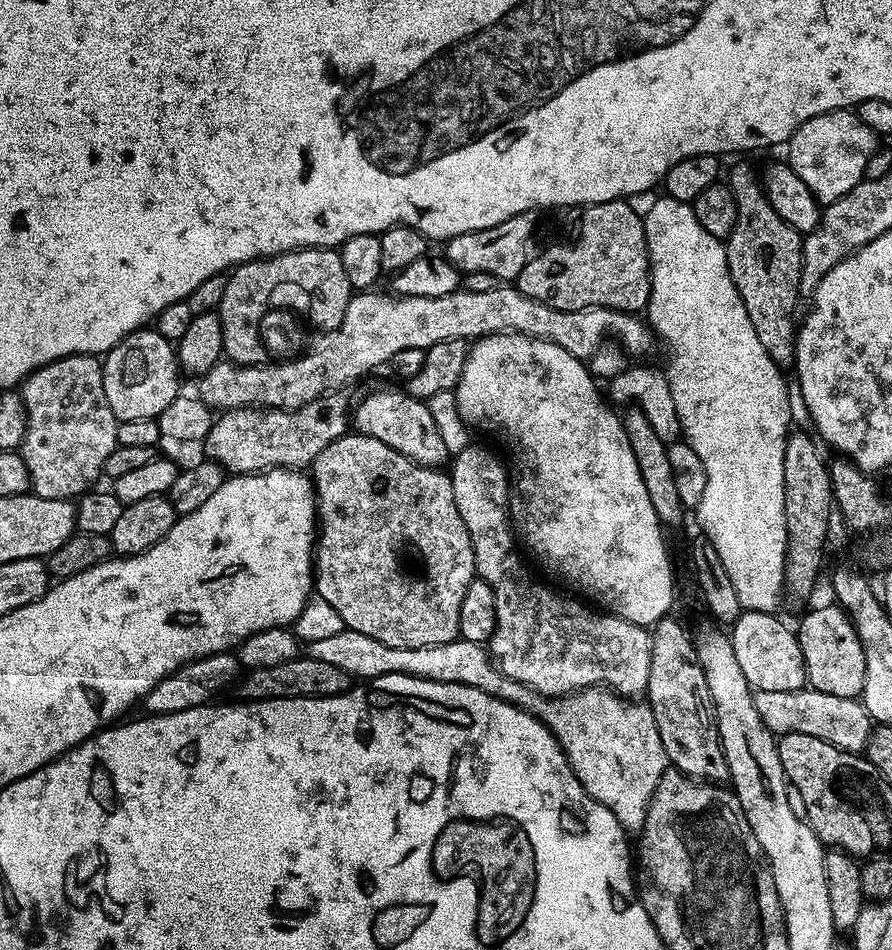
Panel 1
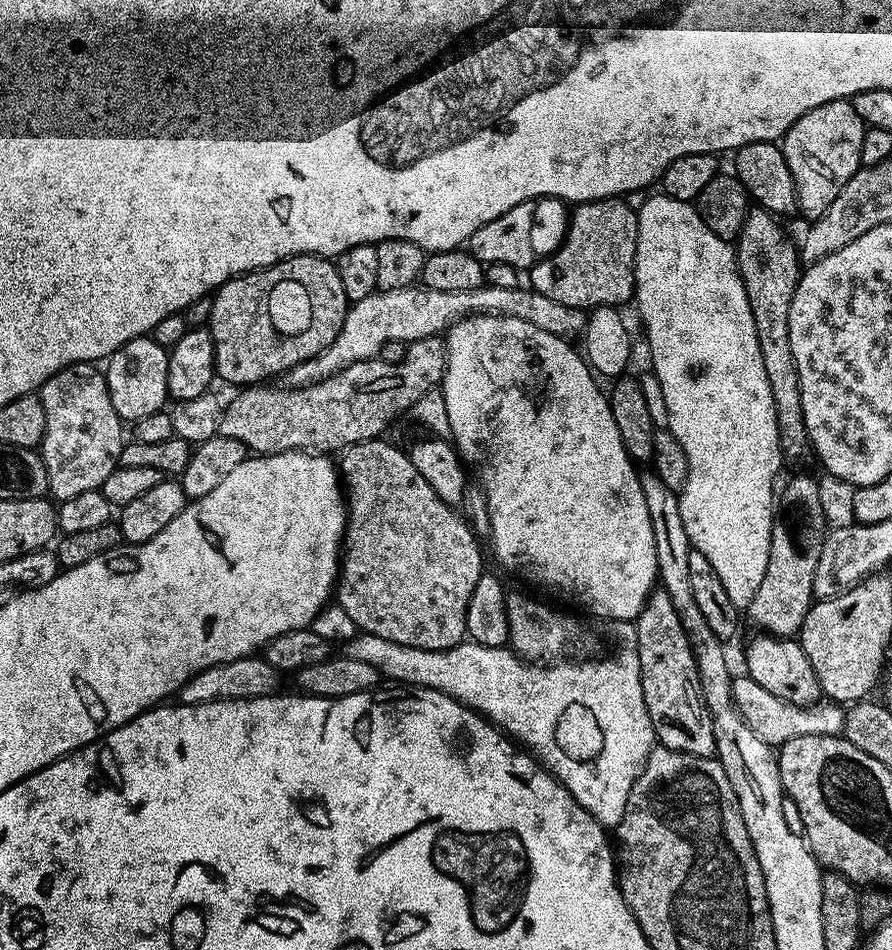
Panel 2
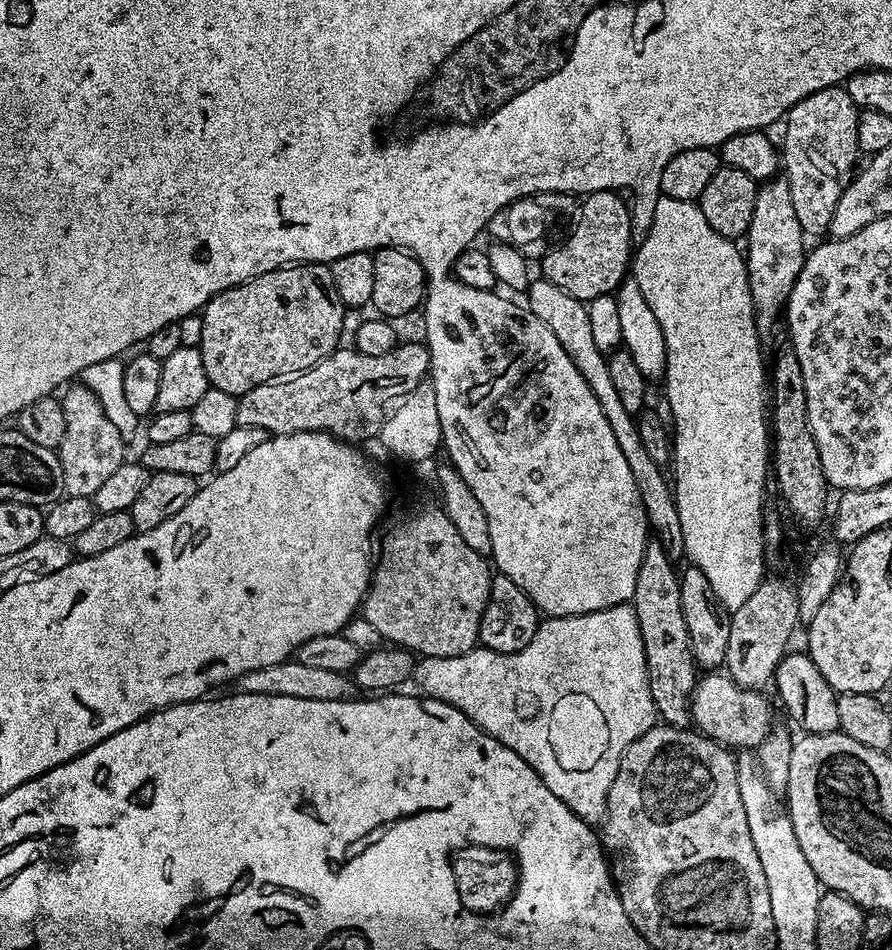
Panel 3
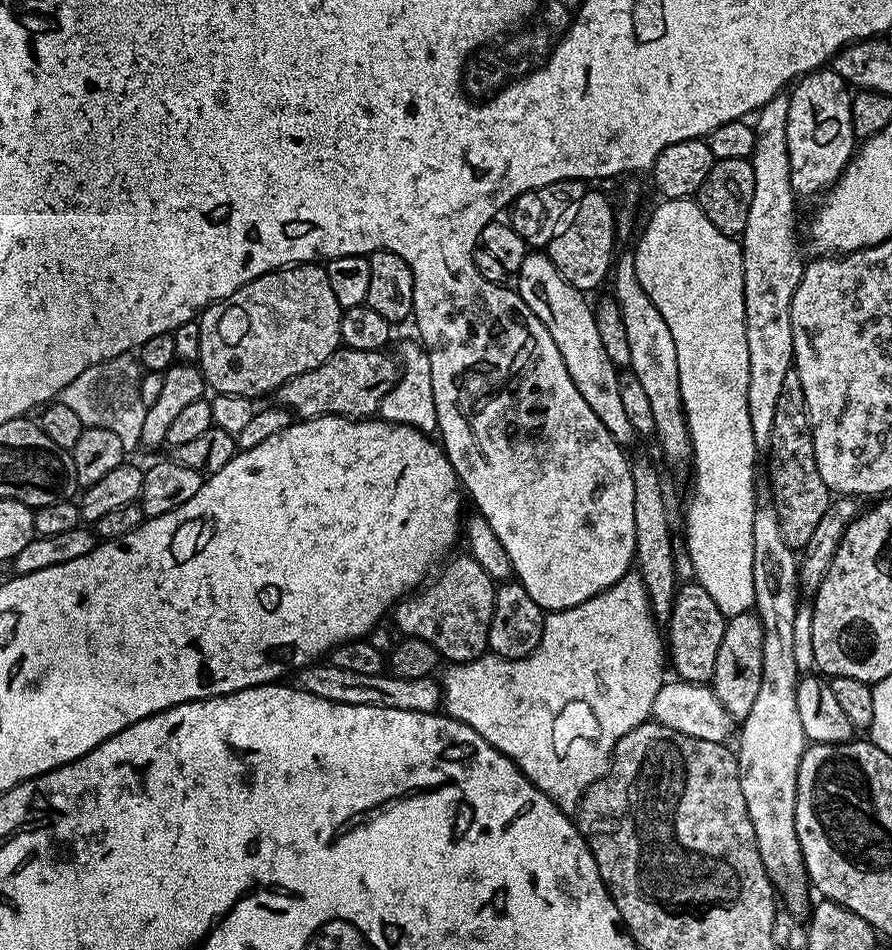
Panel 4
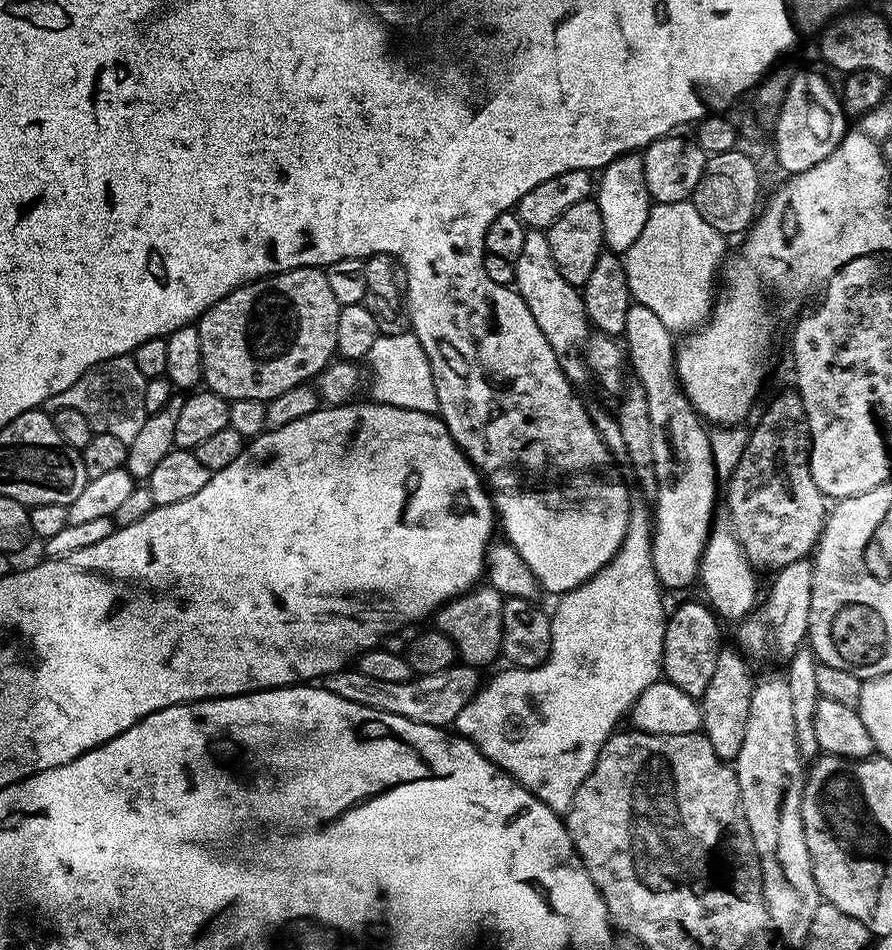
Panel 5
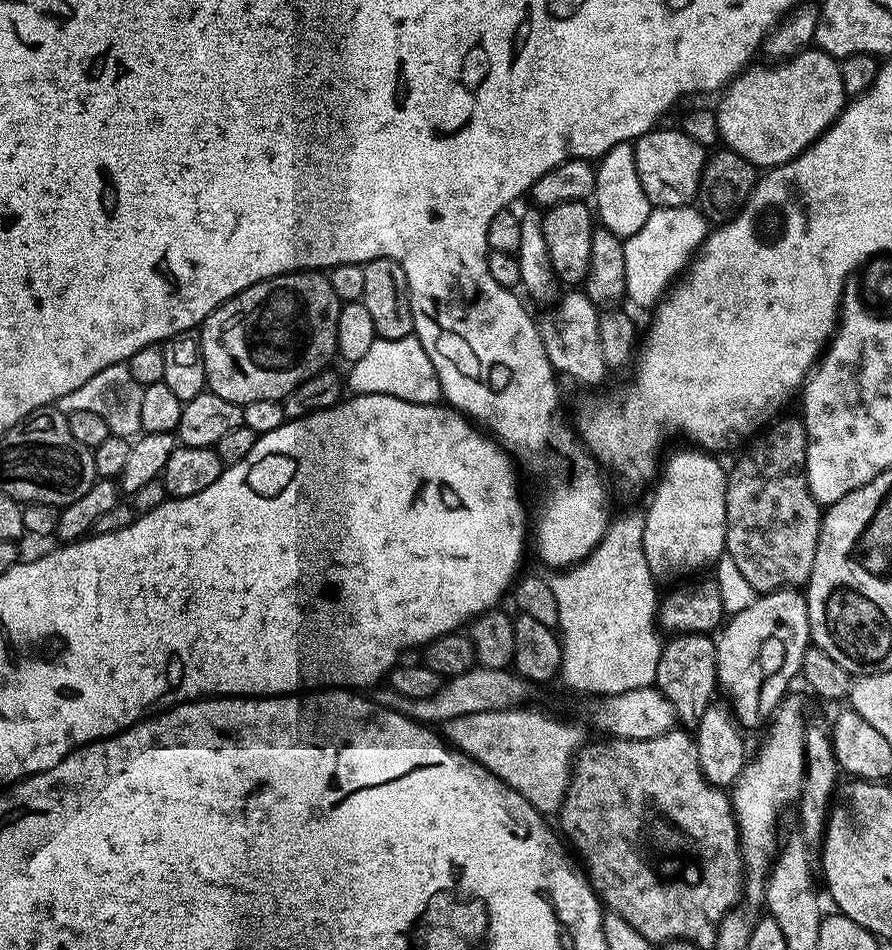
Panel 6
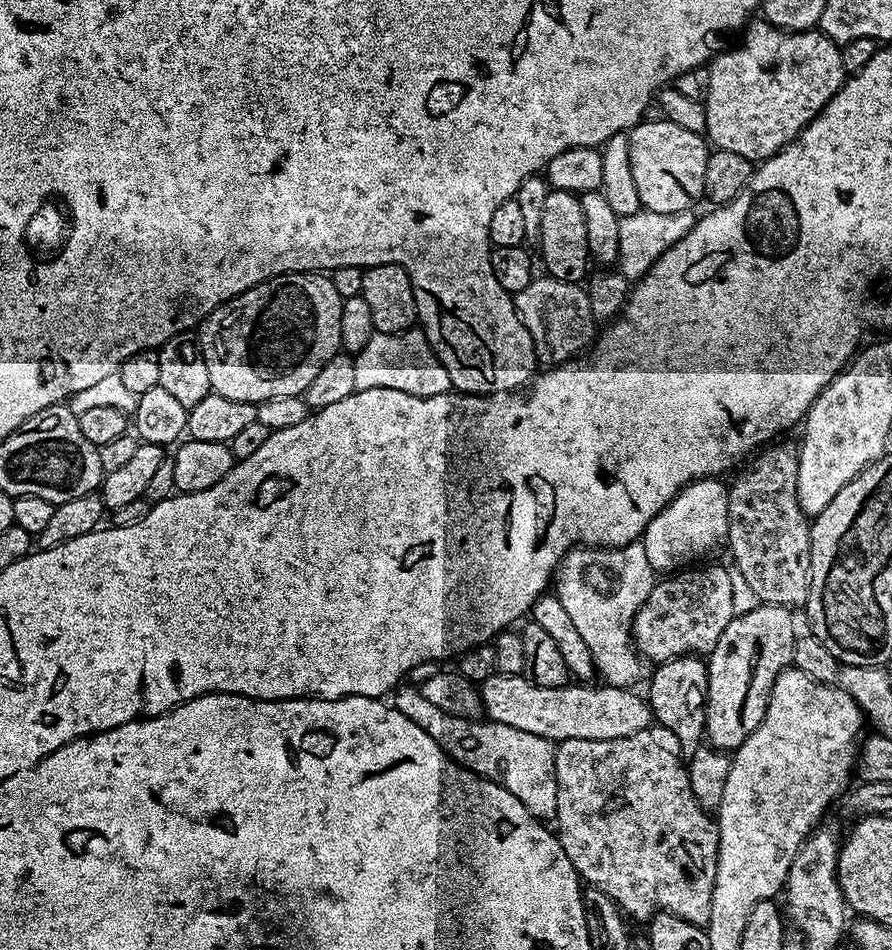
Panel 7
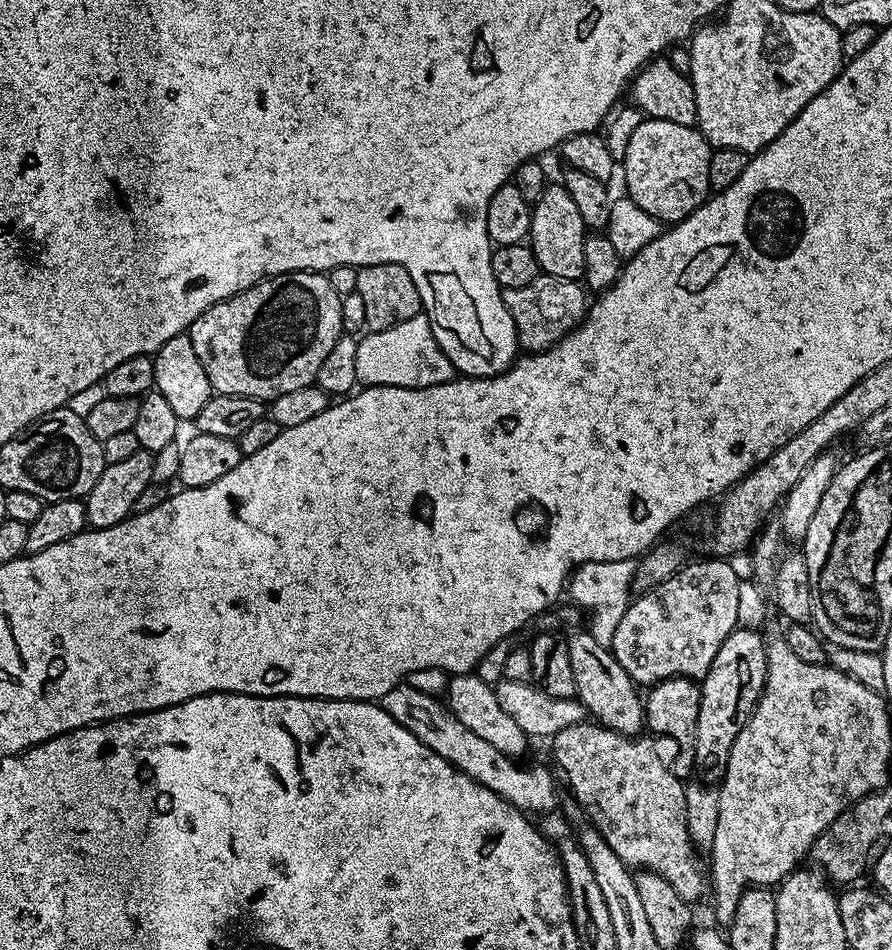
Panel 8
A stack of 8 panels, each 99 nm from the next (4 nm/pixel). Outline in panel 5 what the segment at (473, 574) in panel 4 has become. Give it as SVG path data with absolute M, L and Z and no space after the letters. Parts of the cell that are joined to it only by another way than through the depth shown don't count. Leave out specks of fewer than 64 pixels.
M477 586L463 592L452 600L447 600L434 614L435 631L441 632L454 642L456 655L463 663L484 670L500 656L502 646L502 606L505 597L498 590L487 586Z

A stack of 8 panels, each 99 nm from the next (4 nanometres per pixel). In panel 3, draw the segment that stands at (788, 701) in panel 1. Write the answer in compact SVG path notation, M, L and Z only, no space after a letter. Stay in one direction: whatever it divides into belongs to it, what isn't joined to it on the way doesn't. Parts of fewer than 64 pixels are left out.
M704 674L692 693L690 720L703 735L729 749L754 750L773 731L772 708L763 691L738 686L726 674Z

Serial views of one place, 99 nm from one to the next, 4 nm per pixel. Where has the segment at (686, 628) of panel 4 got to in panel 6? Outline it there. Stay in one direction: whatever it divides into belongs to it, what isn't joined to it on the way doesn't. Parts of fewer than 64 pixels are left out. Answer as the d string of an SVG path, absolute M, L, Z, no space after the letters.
M682 632L671 637L672 640L663 645L658 658L655 687L674 706L677 721L685 729L695 730L698 722L702 722L702 714L714 702L712 696L718 692L716 671L716 642L711 635L703 632Z

